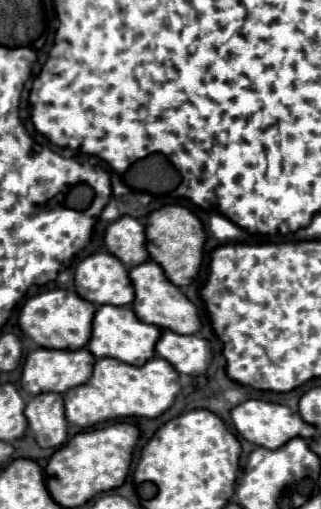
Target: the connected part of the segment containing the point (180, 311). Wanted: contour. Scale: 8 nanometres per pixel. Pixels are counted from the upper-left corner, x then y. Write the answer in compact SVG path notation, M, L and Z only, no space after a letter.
M147 260L147 262L131 268L129 276L135 286L135 300L133 300L131 308L135 310L139 320L143 320L147 324L155 324L159 328L179 332L179 334L195 334L201 330L201 320L199 320L199 312L197 312L195 304L175 284L171 284L171 280L167 280L163 268L157 262Z

